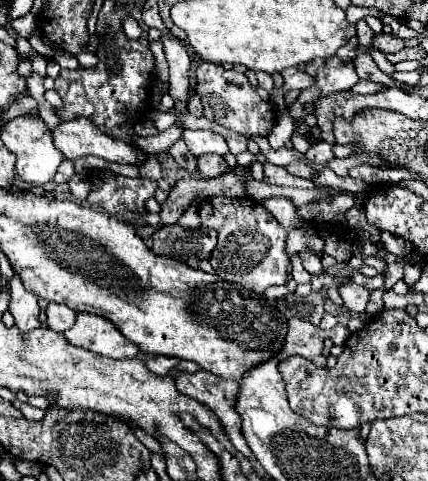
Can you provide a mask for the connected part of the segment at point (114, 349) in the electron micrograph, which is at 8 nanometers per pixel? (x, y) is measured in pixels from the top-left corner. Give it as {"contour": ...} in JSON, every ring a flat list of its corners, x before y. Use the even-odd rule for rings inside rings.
{"contour":[[78,315,74,327,64,331,64,337,72,345,86,347,112,359,134,359,138,353,138,347,134,347,134,343,130,343,114,323,100,315]]}

